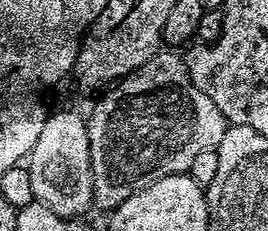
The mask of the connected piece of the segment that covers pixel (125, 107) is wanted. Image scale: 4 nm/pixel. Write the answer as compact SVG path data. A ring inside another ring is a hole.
M161 49L146 65L131 71L119 80L92 107L92 116L87 116L88 136L90 137L90 161L92 162L92 202L104 213L115 211L122 201L126 201L135 191L146 189L154 181L167 175L182 175L191 172L194 157L203 151L215 151L222 141L224 130L230 125L228 120L194 85L188 76L188 65L180 59L175 50Z

